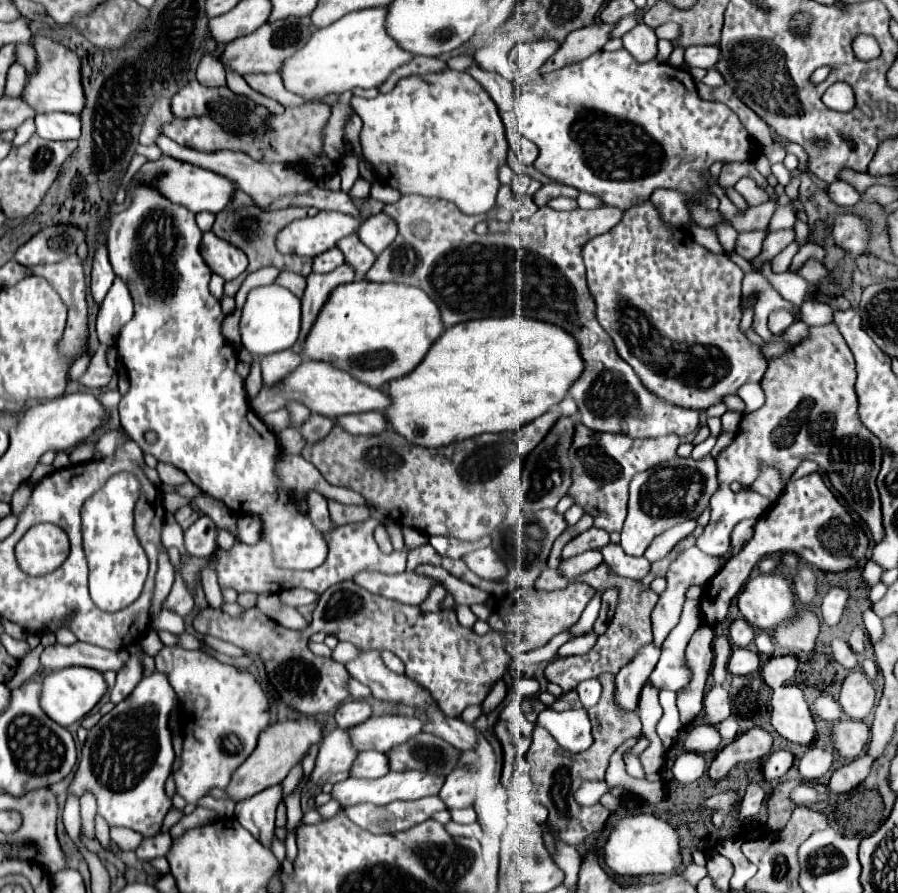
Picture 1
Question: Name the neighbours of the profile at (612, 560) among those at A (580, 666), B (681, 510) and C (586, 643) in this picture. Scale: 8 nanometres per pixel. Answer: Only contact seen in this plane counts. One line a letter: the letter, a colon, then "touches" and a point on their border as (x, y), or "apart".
A: touches (618, 573)
B: touches (629, 554)
C: apart

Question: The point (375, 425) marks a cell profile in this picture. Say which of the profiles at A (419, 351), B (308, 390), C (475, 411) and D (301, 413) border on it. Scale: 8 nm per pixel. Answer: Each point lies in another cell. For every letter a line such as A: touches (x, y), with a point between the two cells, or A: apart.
A: apart
B: touches (359, 412)
C: touches (388, 420)
D: apart

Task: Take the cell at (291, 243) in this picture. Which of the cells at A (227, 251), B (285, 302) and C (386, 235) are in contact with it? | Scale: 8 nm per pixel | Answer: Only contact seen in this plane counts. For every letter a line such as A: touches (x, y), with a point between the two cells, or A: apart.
A: apart
B: apart
C: touches (360, 225)

